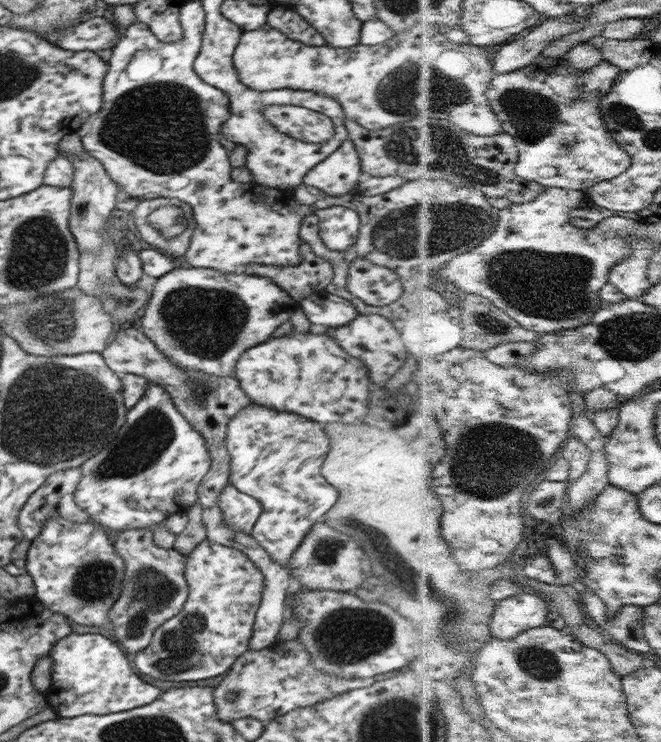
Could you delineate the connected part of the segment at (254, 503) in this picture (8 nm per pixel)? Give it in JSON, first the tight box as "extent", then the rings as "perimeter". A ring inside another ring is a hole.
{"extent":[217,484,263,534],"perimeter":[[[230,484],[222,490],[217,505],[228,528],[248,534],[263,511],[258,499],[238,491]]]}

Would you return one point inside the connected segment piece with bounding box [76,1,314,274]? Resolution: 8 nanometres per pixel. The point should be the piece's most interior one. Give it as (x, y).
(159, 126)

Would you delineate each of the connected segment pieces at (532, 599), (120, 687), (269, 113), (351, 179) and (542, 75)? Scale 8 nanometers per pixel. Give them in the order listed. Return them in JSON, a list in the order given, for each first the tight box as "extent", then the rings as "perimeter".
[{"extent":[492,594,552,639],"perimeter":[[[522,594],[522,596],[512,596],[512,598],[499,601],[492,621],[493,636],[512,639],[531,629],[544,627],[552,609],[544,598],[536,594]]]},{"extent":[44,633,164,718],"perimeter":[[[72,633],[53,644],[49,657],[53,660],[52,684],[44,694],[47,706],[58,717],[74,718],[84,714],[106,715],[124,712],[154,702],[164,690],[150,686],[134,673],[126,651],[100,634]]]},{"extent":[261,104,335,144],"perimeter":[[[272,104],[264,106],[261,111],[282,134],[308,144],[324,144],[335,133],[331,118],[304,106]]]},{"extent":[303,140,361,196],"perimeter":[[[344,140],[340,148],[304,175],[303,184],[332,196],[342,196],[356,191],[353,186],[361,175],[358,153],[350,140]]]},{"extent":[488,54,633,192],"perimeter":[[[541,54],[534,64],[531,64],[526,68],[497,75],[493,80],[493,86],[488,90],[488,95],[491,100],[491,105],[502,119],[505,132],[516,137],[519,150],[521,151],[517,173],[528,181],[536,181],[546,187],[562,187],[586,192],[586,190],[591,190],[593,186],[597,186],[597,184],[600,184],[605,180],[614,180],[625,174],[625,172],[628,172],[630,167],[633,166],[633,156],[628,153],[626,148],[620,146],[621,142],[613,135],[608,121],[605,119],[605,114],[602,112],[602,101],[613,91],[613,87],[616,86],[622,74],[623,70],[617,64],[614,64],[609,60],[605,60],[602,64],[599,64],[594,68],[589,68],[589,70],[577,70],[577,68],[574,68],[567,61],[566,56],[553,58],[553,56],[544,56],[544,54]]]}]

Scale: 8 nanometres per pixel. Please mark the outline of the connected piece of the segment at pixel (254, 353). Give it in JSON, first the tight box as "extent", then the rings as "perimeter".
{"extent":[234,330,375,425],"perimeter":[[[324,330],[270,338],[238,358],[234,378],[252,403],[336,425],[361,422],[368,413],[368,393],[375,386],[362,361],[342,351]]]}

